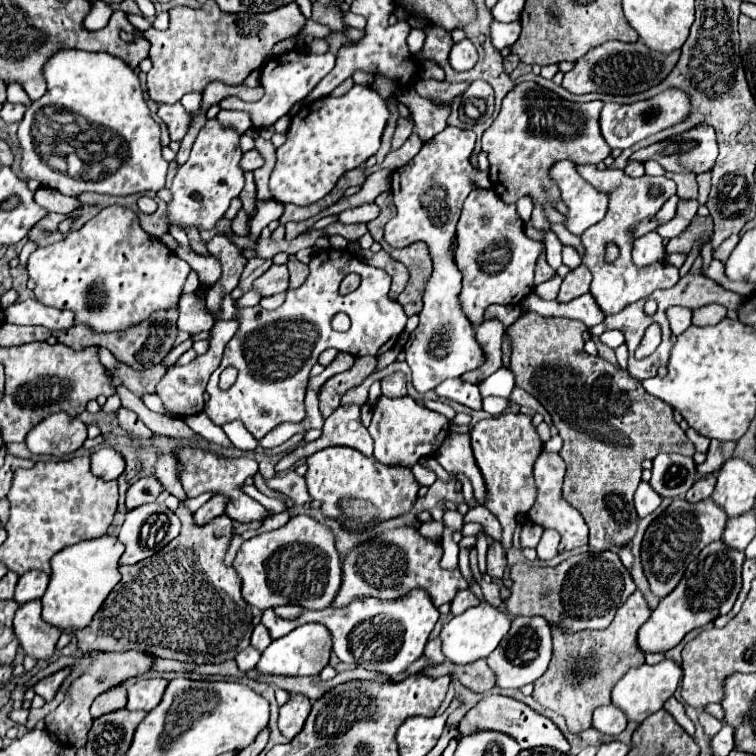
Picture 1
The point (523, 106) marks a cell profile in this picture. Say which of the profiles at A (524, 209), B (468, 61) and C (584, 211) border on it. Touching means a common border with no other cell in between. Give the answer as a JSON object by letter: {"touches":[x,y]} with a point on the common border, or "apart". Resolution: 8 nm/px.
{"A":{"touches":[527,195]},"B":"apart","C":{"touches":[556,181]}}

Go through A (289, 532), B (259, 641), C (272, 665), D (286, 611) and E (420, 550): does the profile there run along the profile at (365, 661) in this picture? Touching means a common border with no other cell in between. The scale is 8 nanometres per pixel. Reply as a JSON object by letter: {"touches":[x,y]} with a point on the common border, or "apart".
{"A":{"touches":[318,609]},"B":{"touches":[267,630]},"C":{"touches":[308,622]},"D":{"touches":[286,618]},"E":{"touches":[390,599]}}

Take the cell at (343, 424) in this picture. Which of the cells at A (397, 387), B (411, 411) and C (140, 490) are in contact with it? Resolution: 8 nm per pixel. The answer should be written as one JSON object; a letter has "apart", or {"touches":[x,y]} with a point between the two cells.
{"A":"apart","B":{"touches":[372,440]},"C":"apart"}

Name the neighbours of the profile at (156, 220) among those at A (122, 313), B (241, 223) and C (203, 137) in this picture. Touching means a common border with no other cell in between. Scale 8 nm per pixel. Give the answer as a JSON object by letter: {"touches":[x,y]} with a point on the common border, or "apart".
{"A":{"touches":[143,229]},"B":"apart","C":{"touches":[166,214]}}

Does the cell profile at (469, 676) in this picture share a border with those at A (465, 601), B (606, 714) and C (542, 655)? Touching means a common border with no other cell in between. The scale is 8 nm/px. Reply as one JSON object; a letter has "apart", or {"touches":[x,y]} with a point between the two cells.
{"A":"apart","B":"apart","C":{"touches":[491,670]}}

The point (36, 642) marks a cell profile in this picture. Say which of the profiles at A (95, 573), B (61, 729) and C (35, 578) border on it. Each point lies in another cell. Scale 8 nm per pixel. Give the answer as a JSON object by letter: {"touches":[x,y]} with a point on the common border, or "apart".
{"A":{"touches":[45,619]},"B":"apart","C":{"touches":[29,601]}}

